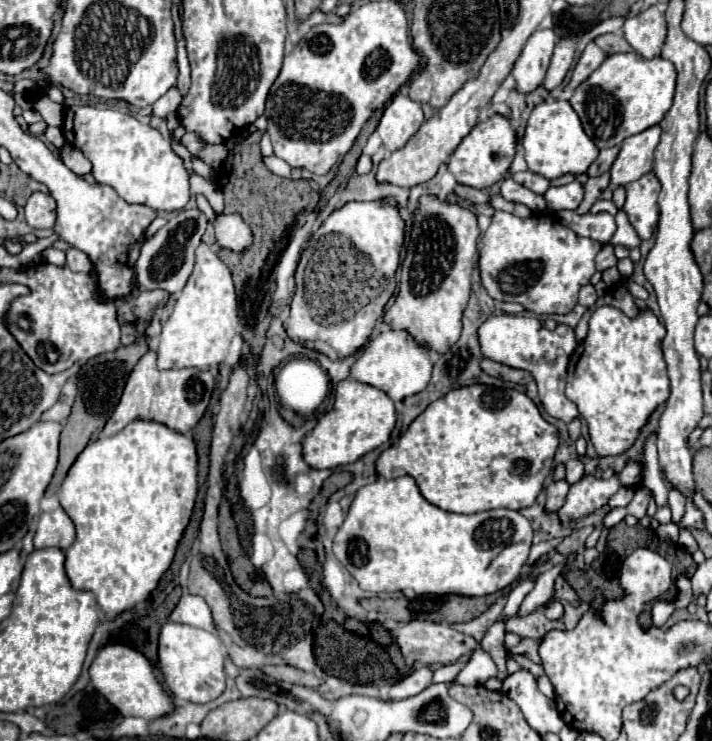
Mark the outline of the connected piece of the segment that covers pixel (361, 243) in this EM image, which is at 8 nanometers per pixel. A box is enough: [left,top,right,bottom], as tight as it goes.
[284,201,406,359]

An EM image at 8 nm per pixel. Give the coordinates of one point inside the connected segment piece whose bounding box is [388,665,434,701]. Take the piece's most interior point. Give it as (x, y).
(421, 677)

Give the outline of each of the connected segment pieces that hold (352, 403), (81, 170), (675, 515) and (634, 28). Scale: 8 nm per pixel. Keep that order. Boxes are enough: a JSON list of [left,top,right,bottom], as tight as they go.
[[302,377,396,469],[60,143,90,175],[668,489,686,525],[624,5,666,59]]

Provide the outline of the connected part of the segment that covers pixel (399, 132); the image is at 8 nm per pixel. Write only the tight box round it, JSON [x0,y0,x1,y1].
[366,93,424,164]

